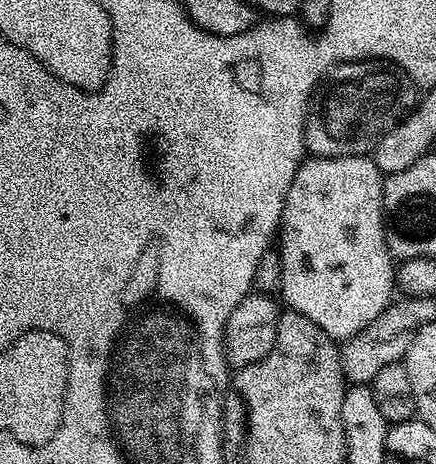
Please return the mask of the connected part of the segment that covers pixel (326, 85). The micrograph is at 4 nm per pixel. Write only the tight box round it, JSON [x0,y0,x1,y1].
[304,60,417,158]

